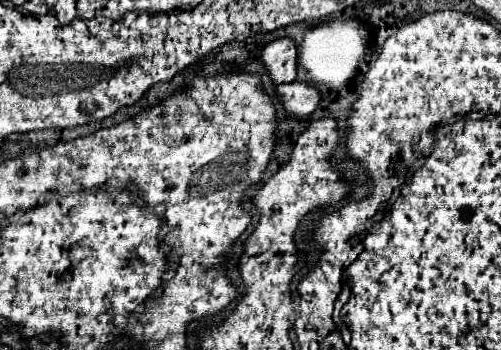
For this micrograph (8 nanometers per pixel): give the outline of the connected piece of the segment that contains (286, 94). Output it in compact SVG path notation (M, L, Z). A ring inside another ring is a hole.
M297 80L279 86L277 96L281 100L285 116L289 116L289 118L309 116L319 104L317 88L303 84L303 82L297 82Z

